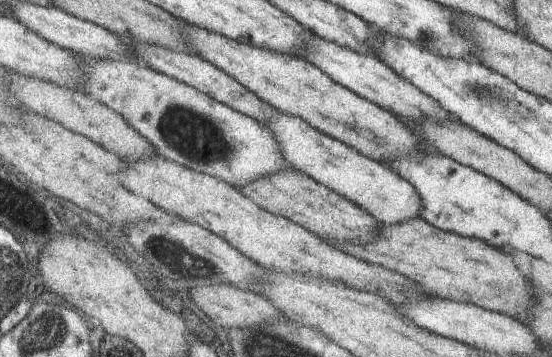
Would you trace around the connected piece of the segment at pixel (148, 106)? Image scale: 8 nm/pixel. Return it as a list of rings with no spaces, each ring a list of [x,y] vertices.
[[[81,56],[80,60],[88,71],[87,94],[99,103],[121,113],[131,127],[135,127],[141,135],[145,135],[155,145],[159,156],[197,173],[221,179],[233,187],[249,185],[263,177],[291,169],[289,161],[283,157],[281,143],[277,141],[277,137],[271,133],[268,126],[211,97],[210,94],[142,65],[138,61],[107,61],[89,56]]]

